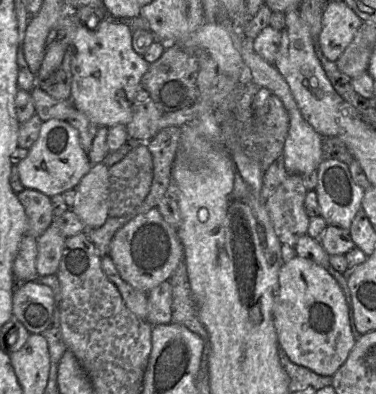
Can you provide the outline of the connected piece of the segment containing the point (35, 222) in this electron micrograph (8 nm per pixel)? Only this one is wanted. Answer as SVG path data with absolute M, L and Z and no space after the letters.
M28 188L17 193L17 198L28 219L27 235L37 239L53 222L50 198L37 190Z

